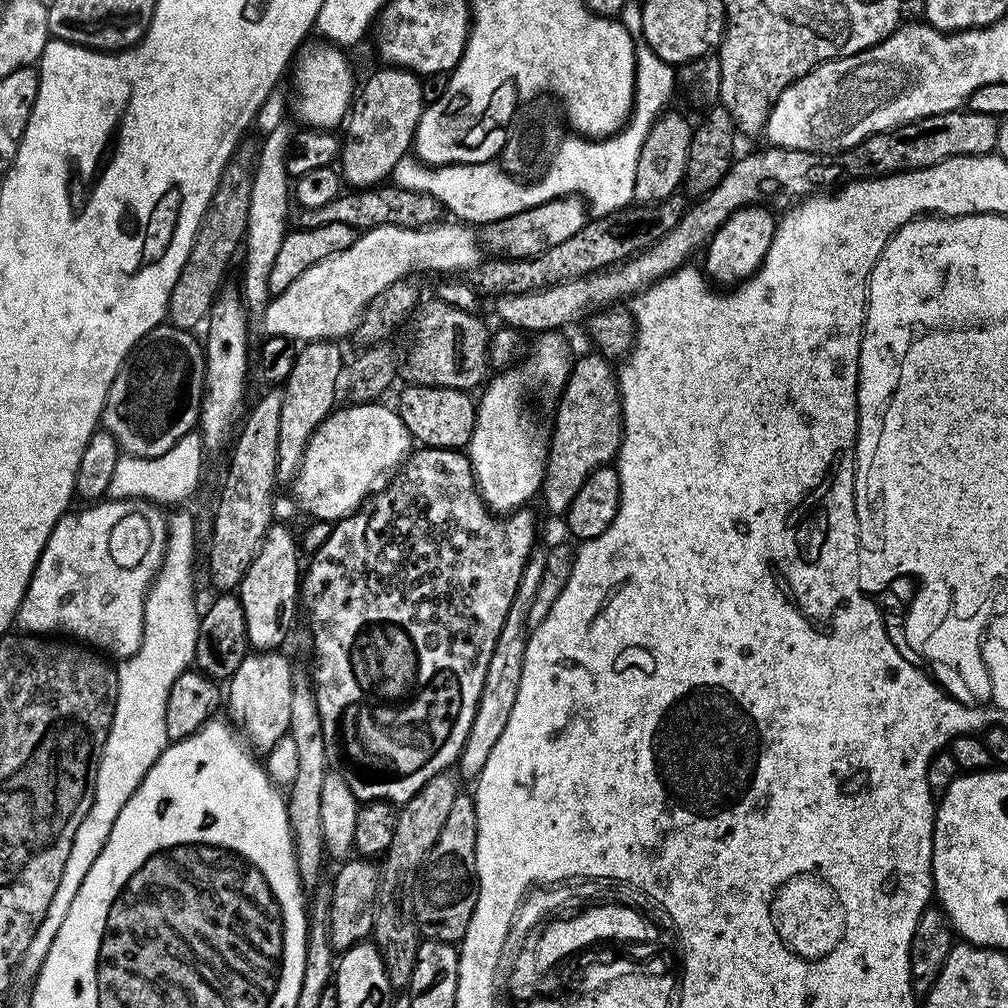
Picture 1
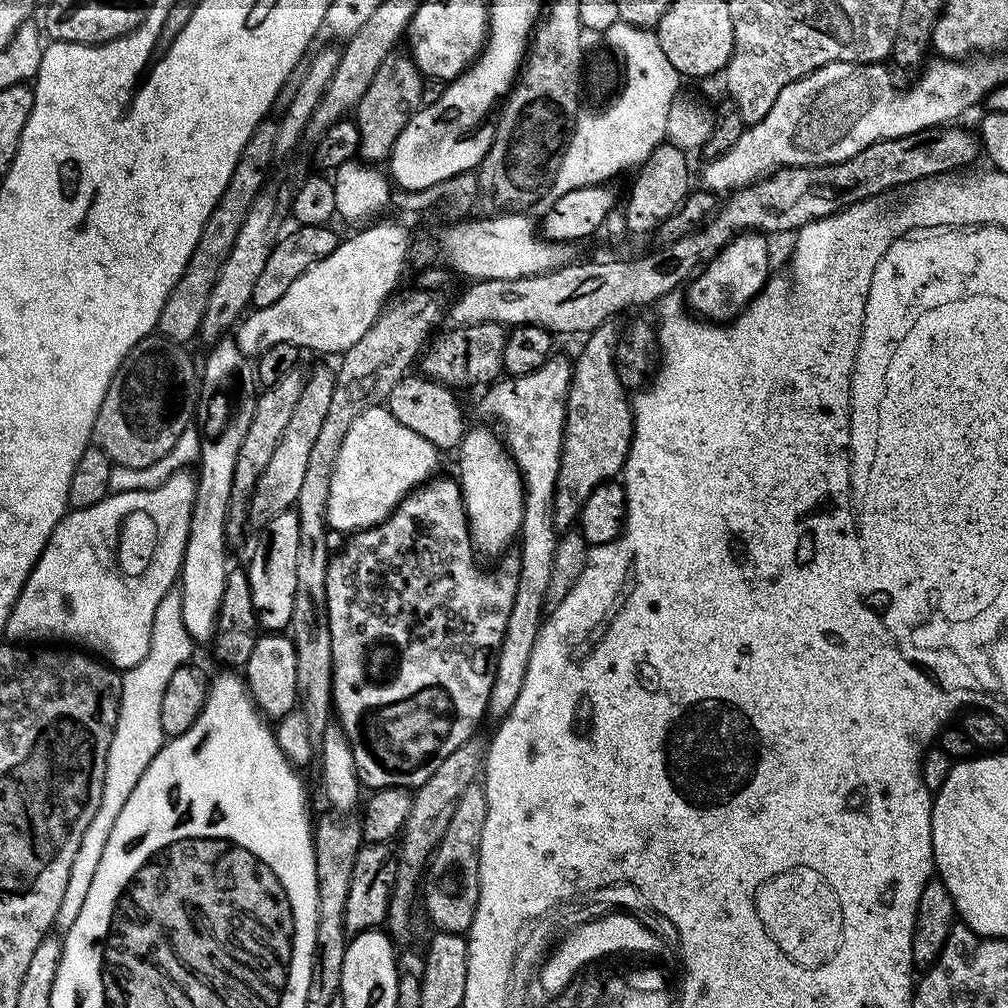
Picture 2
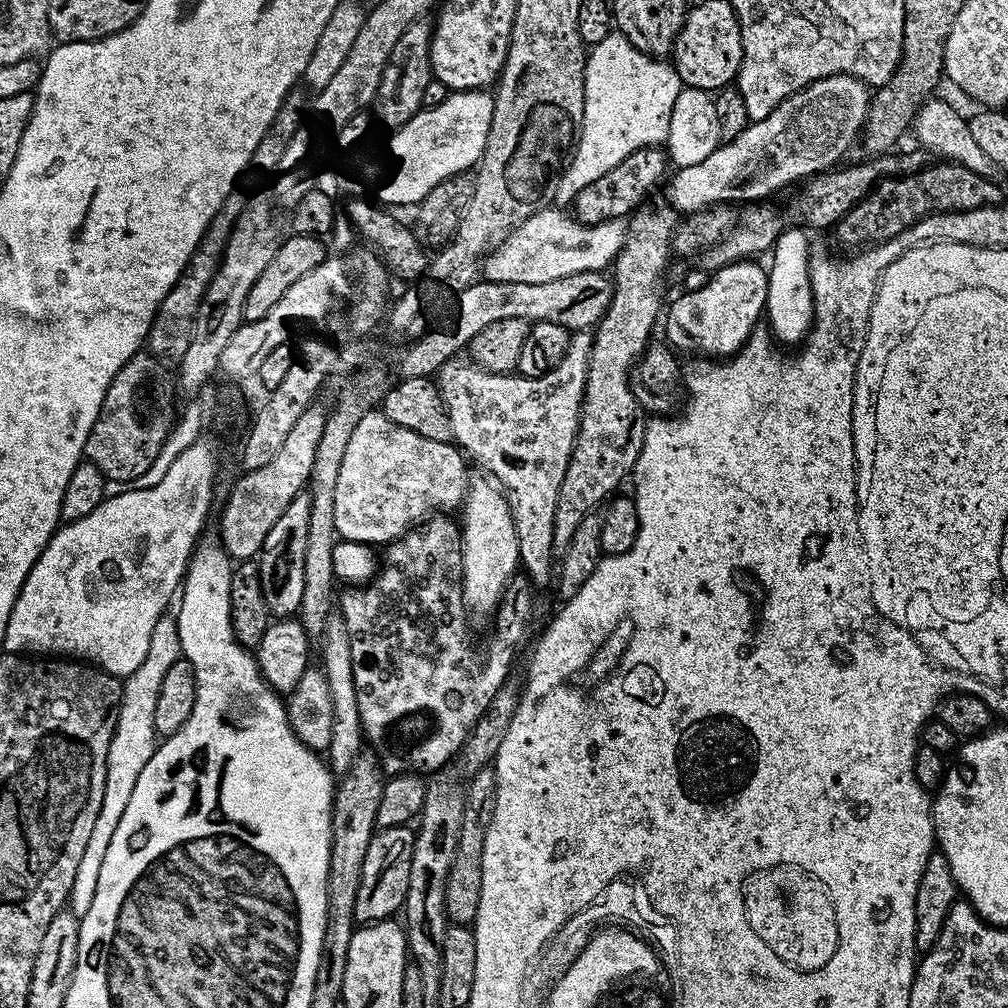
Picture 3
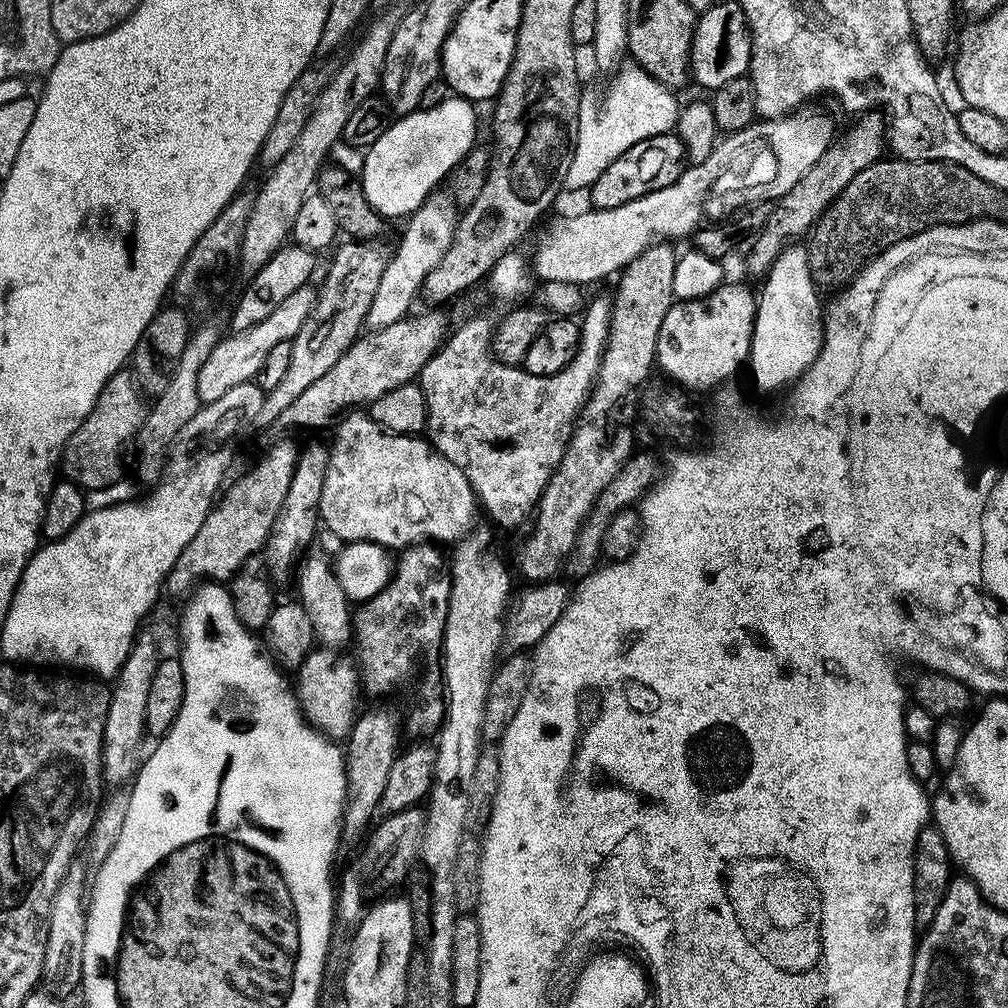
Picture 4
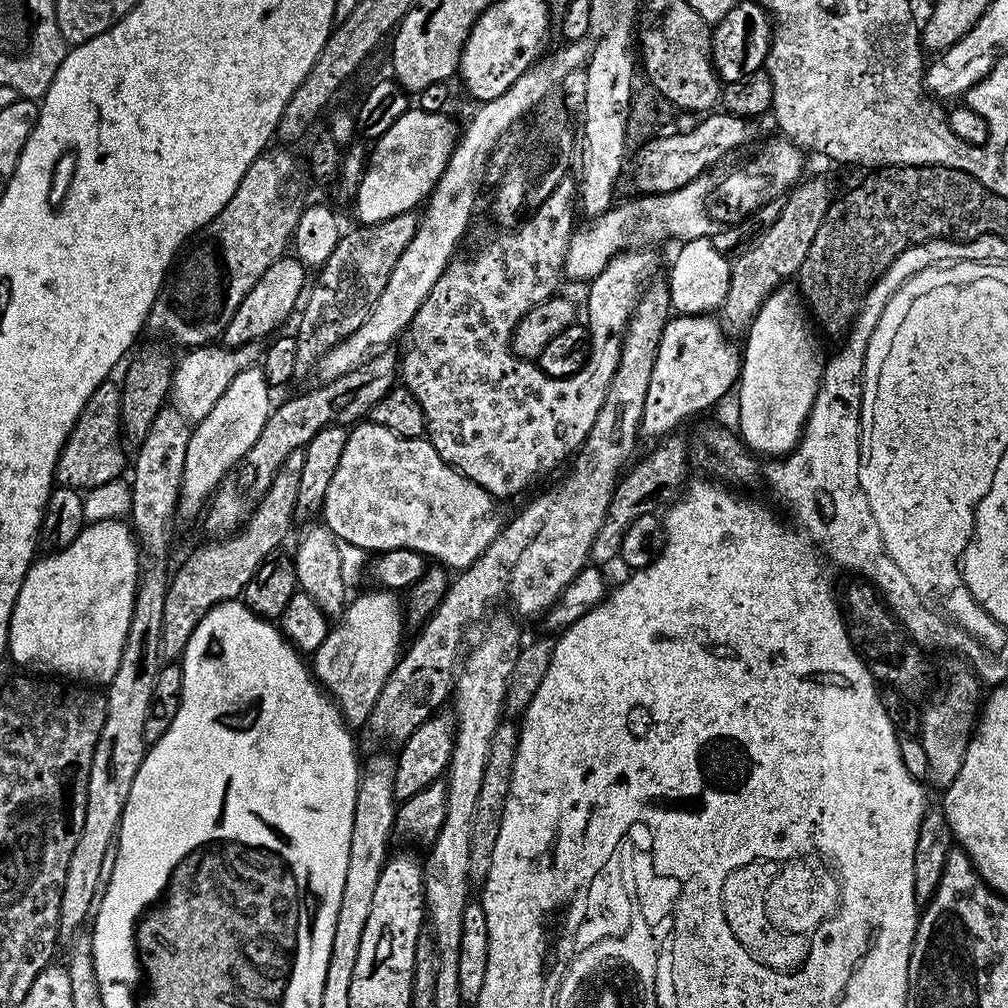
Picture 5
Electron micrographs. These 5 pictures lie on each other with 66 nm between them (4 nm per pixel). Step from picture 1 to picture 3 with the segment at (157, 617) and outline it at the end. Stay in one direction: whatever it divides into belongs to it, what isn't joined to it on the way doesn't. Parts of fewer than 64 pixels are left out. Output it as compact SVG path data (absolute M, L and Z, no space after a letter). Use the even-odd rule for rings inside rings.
M163 616L154 626L145 661L138 670L134 670L123 681L124 700L120 704L118 722L108 751L106 790L102 794L102 810L98 810L98 819L94 822L93 832L90 833L90 842L86 842L82 862L78 862L78 874L74 874L70 912L76 918L84 916L86 910L90 910L90 902L94 902L98 874L102 874L102 858L106 858L110 838L114 838L114 830L118 830L118 822L122 822L122 814L126 814L126 802L130 802L130 794L134 794L138 774L146 770L146 762L150 762L150 758L156 753L158 737L154 730L154 702L158 702L158 686L162 686L162 678L166 670L170 670L170 666L174 666L174 662L181 659L181 656L176 623L171 617Z

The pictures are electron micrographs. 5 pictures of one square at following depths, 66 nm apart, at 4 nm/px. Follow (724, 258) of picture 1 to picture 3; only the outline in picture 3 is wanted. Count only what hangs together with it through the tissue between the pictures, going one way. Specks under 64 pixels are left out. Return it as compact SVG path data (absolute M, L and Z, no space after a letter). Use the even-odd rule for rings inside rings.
M743 258L715 269L701 288L684 290L669 308L667 305L666 340L673 349L680 350L693 344L700 351L697 353L708 358L731 358L740 351L768 306L768 268L754 261Z

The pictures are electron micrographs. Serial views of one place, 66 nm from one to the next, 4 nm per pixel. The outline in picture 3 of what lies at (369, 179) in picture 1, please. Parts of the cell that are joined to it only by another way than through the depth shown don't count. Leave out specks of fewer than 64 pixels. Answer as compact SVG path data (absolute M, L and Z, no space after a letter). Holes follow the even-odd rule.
M424 18L415 20L404 31L402 38L394 42L394 51L390 53L390 58L386 62L386 70L382 70L382 82L378 82L374 101L374 116L379 123L381 120L388 130L401 128L424 108L422 94L426 91L426 82L434 79L428 49L428 44L432 40L432 24L426 21Z

